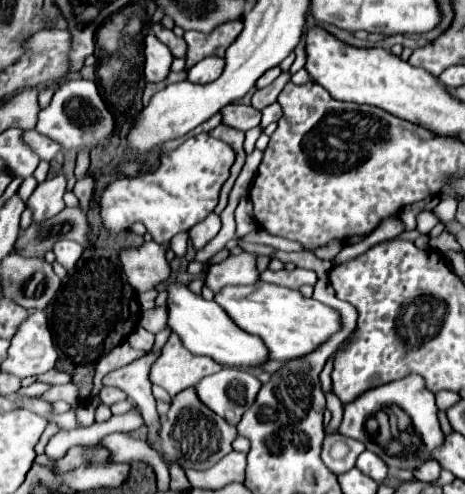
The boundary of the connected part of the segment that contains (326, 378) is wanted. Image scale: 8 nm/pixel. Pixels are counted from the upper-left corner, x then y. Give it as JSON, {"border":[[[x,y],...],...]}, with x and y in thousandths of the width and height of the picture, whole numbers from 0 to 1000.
{"border":[[[720,715],[705,727],[695,751],[688,755],[686,765],[690,771],[690,783],[695,783],[697,794],[714,791],[714,769],[712,755],[716,751],[716,727],[720,725]]]}

